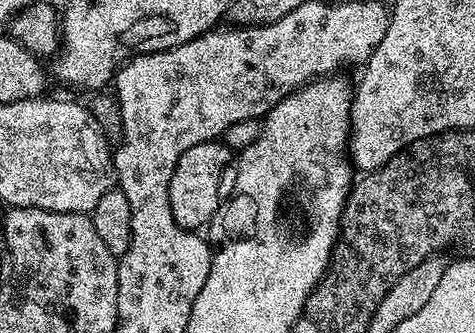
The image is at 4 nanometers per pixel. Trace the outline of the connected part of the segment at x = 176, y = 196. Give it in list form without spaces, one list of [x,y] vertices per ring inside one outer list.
[[[222,140],[196,144],[188,148],[180,160],[176,160],[176,168],[168,184],[168,204],[172,204],[172,216],[176,224],[195,232],[209,227],[220,205],[218,193],[222,190],[222,173],[229,162],[231,165],[232,151]]]

